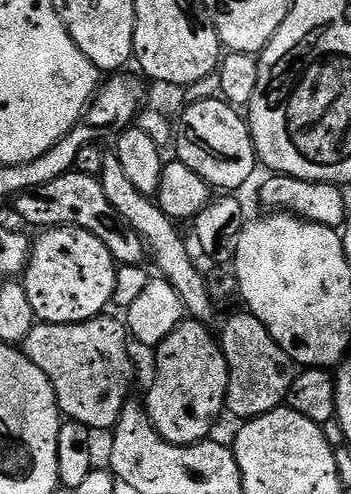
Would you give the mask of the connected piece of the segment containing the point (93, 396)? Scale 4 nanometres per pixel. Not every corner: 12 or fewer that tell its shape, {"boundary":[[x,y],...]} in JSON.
{"boundary":[[38,323],[26,358],[63,418],[113,430],[134,377],[125,324]]}

